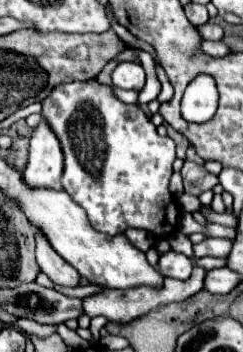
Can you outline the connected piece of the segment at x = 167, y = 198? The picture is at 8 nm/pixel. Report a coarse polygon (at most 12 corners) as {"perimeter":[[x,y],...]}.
{"perimeter":[[91,79],[41,115],[107,237],[177,231],[175,143]]}

